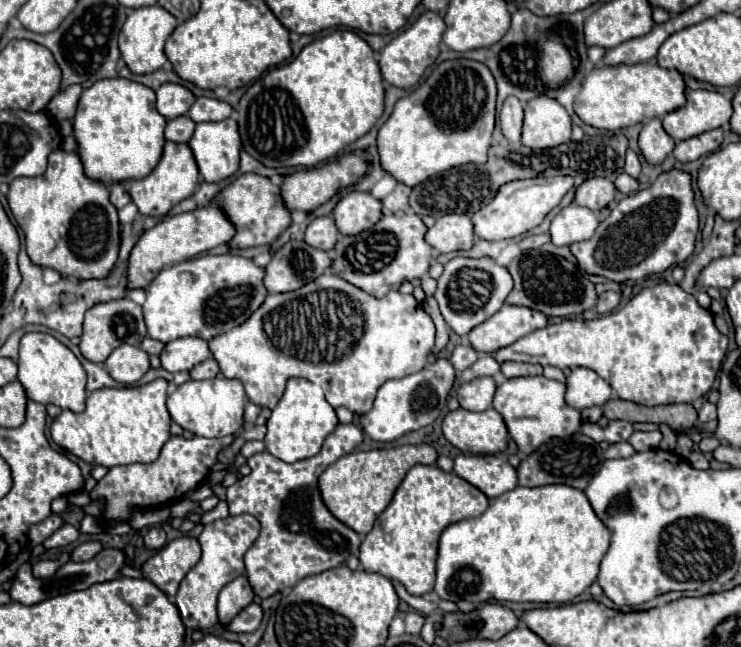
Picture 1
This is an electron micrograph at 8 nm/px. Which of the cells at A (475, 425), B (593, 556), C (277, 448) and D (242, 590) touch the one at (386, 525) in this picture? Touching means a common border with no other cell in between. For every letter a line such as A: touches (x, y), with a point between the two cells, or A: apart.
A: apart
B: touches (440, 536)
C: apart
D: apart

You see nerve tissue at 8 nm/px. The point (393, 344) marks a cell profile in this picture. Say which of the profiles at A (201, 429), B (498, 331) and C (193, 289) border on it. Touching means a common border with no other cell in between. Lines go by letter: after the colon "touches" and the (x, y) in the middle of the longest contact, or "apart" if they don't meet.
A: touches (240, 381)
B: apart
C: touches (242, 322)

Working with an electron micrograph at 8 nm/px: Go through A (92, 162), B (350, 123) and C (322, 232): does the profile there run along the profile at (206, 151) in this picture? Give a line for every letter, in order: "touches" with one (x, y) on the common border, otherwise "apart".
A: apart
B: touches (238, 131)
C: apart

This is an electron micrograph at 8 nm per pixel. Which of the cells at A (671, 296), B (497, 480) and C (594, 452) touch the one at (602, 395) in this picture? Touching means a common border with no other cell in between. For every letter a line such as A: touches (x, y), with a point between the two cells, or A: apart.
A: touches (598, 375)
B: apart
C: apart

